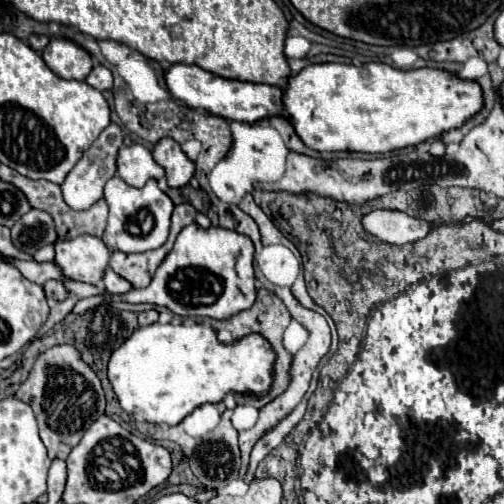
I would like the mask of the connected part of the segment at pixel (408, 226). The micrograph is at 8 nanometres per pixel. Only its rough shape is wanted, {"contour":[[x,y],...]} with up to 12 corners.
{"contour":[[373,210],[363,228],[389,244],[409,244],[429,224],[401,210]]}

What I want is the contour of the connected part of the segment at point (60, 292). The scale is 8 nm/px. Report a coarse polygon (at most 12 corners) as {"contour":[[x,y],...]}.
{"contour":[[47,280],[45,294],[59,302],[69,296],[61,280]]}

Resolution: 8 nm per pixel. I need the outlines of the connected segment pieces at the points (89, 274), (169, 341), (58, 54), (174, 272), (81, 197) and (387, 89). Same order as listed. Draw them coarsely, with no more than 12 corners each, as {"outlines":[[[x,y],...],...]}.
{"outlines":[[[97,236],[55,242],[55,264],[99,284],[111,252]],[[155,324],[111,354],[121,408],[179,424],[227,392],[271,386],[261,334]],[[51,38],[41,56],[65,80],[85,80],[91,54]],[[183,228],[151,284],[80,299],[227,320],[255,302],[253,242]],[[109,124],[61,184],[73,210],[103,198],[123,132]],[[311,64],[285,110],[317,152],[461,128],[483,90],[447,70]]]}

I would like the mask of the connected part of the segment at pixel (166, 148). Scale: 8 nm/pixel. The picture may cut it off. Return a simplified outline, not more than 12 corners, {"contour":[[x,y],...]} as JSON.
{"contour":[[171,138],[153,146],[169,186],[185,186],[195,164]]}

